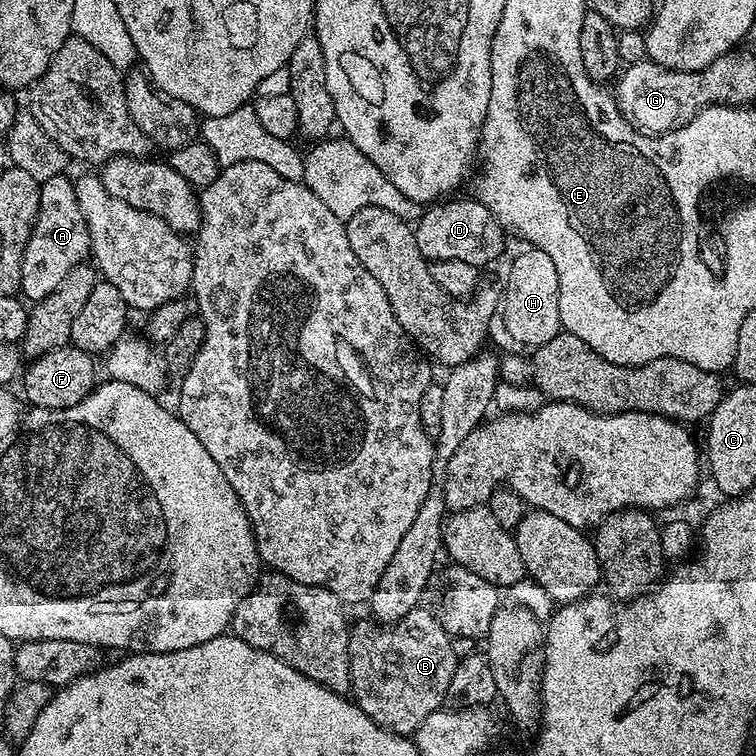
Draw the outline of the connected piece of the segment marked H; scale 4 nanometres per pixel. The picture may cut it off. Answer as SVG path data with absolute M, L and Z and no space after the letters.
M528 246L512 260L508 268L508 281L502 284L502 316L504 312L504 328L508 336L516 344L525 344L528 350L541 348L550 338L561 332L560 315L558 314L558 270L554 270L554 261L550 254Z

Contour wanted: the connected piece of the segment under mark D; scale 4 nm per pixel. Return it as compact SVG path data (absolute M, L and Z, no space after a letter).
M456 198L433 203L421 211L419 220L414 224L418 250L429 262L470 262L470 266L483 269L484 264L494 263L503 254L505 230L492 211L479 200L452 199Z

